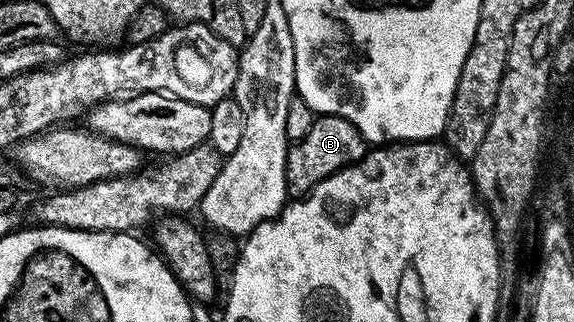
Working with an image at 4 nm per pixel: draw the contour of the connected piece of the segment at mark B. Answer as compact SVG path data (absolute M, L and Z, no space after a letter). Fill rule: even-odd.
M318 115L312 125L312 130L307 136L302 138L298 143L290 143L286 152L286 194L290 197L301 197L309 195L310 190L320 181L324 181L328 177L332 177L332 173L336 173L340 169L352 166L358 163L368 150L366 138L360 133L360 129L356 129L356 125L352 125L352 121L348 121L344 117L336 117L335 115Z

